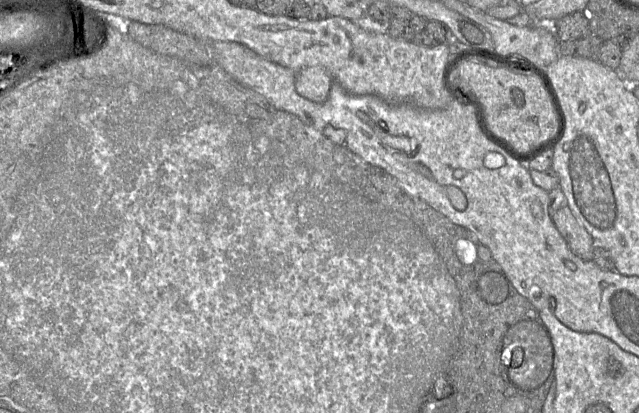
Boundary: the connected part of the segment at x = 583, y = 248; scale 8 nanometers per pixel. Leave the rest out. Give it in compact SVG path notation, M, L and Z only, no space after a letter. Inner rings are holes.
M568 206L555 211L552 214L552 221L569 248L577 256L587 261L593 259L594 240L577 221Z

